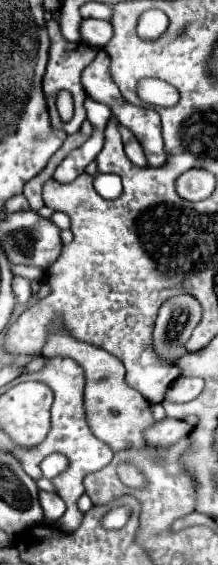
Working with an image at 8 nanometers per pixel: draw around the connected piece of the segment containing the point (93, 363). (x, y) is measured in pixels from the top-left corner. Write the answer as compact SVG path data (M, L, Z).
M55 322L53 332L49 336L47 346L43 348L43 356L65 356L75 360L85 370L84 407L89 426L99 440L111 446L113 452L119 452L123 448L139 448L145 444L143 430L153 426L155 418L151 414L151 404L125 382L125 370L123 362L109 354L103 348L79 342L71 336L65 336L63 324Z

